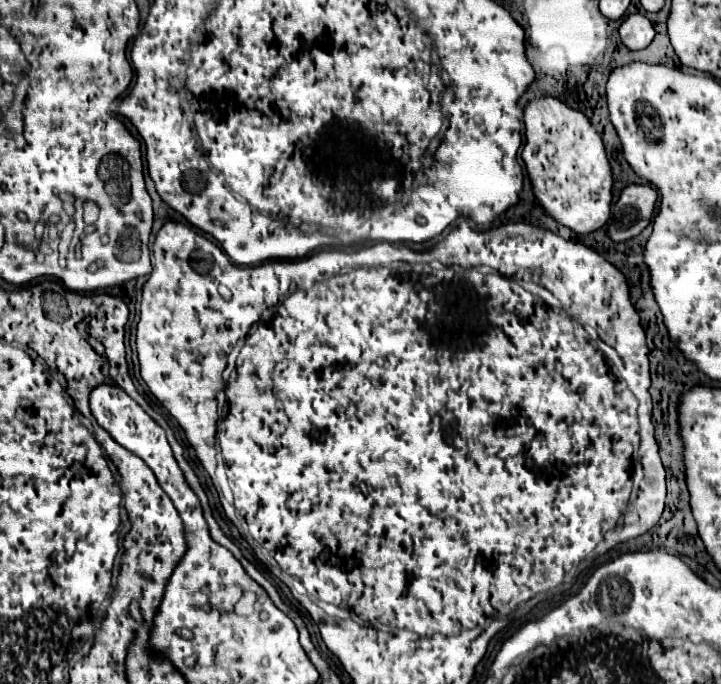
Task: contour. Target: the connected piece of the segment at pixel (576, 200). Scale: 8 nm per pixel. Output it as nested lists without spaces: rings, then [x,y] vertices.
[[[534,97],[524,105],[526,145],[522,159],[540,207],[562,227],[588,235],[608,223],[612,203],[612,167],[600,133],[590,119],[558,97]]]

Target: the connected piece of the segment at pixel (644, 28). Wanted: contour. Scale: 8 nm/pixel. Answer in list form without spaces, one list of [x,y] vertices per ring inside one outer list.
[[[640,13],[628,15],[620,25],[620,39],[628,49],[648,47],[652,43],[654,35],[656,35],[656,31],[654,31],[652,23]]]

